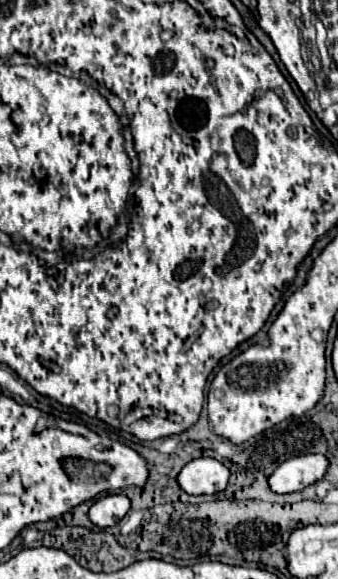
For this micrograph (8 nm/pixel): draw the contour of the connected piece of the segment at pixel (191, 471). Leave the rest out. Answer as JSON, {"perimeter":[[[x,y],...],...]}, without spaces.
{"perimeter":[[[196,458],[188,462],[180,474],[178,484],[186,494],[216,494],[226,488],[230,470],[214,458]]]}

